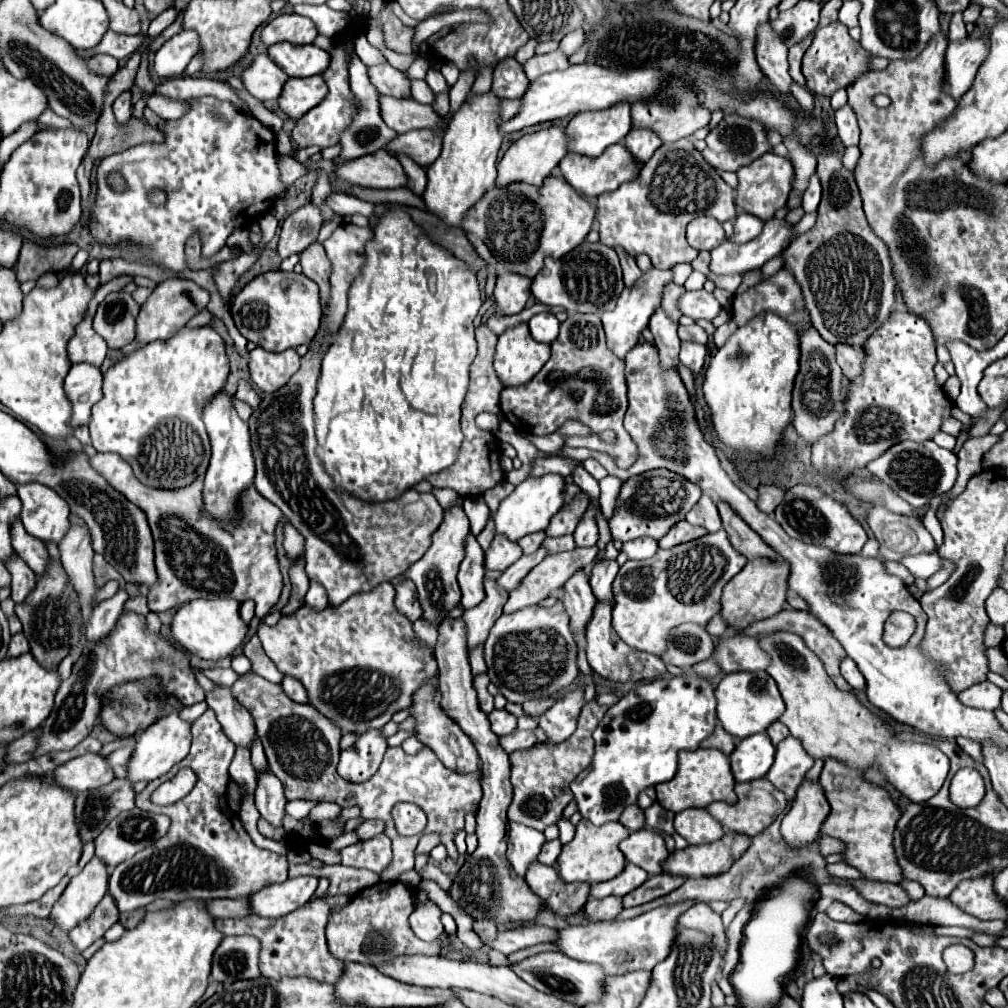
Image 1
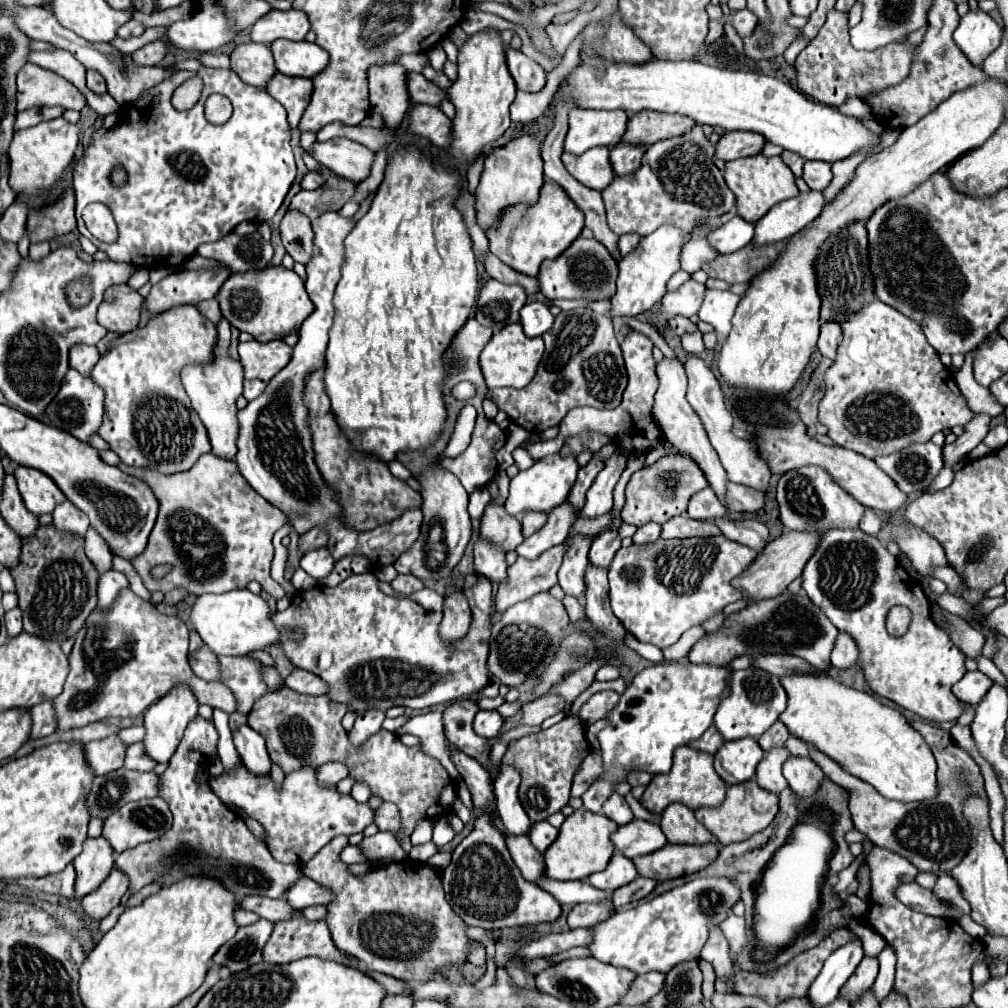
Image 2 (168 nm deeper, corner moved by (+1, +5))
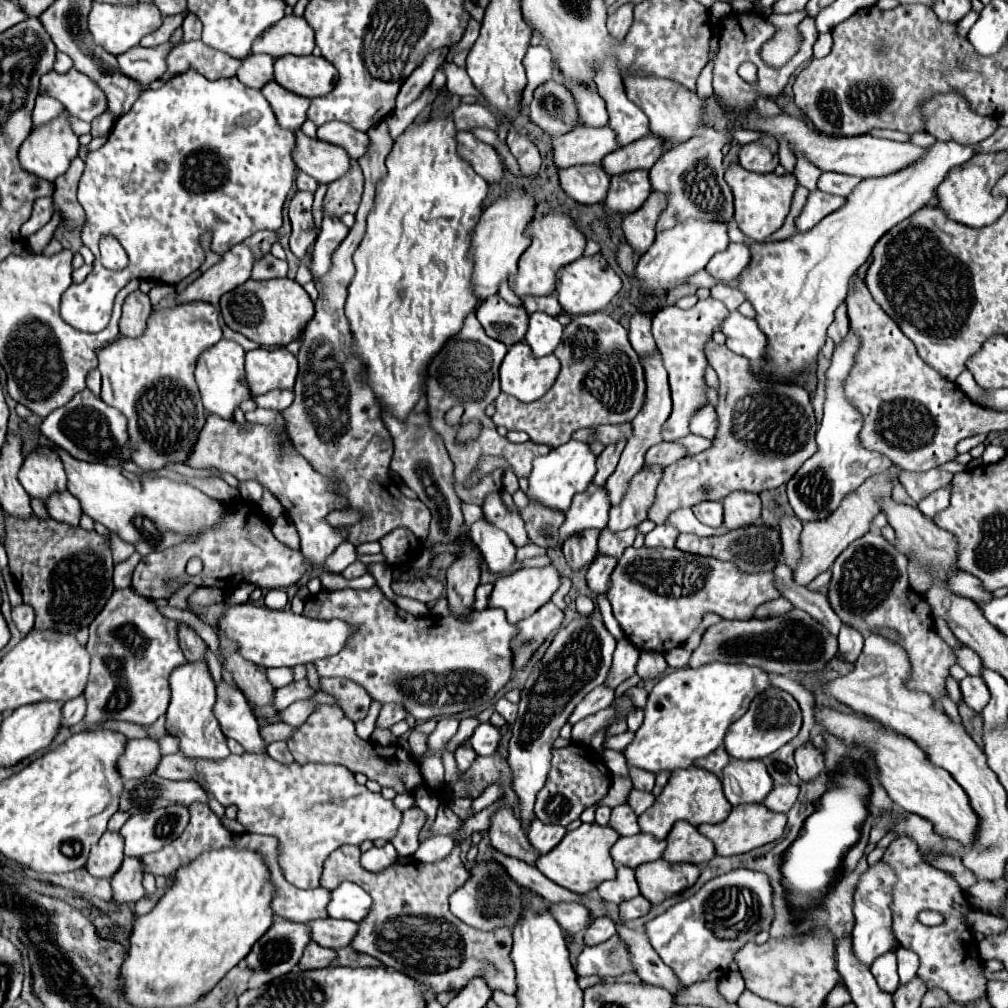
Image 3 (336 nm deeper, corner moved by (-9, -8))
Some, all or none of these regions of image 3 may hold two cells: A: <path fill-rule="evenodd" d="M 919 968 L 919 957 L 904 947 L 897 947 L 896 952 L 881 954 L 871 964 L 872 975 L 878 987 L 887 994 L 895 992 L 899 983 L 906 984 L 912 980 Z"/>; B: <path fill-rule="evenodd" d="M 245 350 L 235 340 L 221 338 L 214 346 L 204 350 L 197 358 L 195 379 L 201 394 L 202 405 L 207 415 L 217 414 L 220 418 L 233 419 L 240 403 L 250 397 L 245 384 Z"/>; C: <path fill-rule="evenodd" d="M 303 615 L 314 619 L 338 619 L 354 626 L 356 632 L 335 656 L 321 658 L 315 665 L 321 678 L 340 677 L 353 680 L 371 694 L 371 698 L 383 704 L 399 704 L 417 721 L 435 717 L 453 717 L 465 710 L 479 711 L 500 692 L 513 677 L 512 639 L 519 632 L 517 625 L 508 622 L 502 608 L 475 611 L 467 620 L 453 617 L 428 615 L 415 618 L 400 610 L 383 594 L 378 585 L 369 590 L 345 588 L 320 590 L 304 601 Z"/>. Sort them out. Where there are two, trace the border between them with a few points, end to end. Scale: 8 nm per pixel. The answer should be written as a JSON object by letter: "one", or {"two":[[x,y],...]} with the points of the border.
{"A":{"two":[[895,952],[896,967],[899,982]]},"B":"one","C":"one"}

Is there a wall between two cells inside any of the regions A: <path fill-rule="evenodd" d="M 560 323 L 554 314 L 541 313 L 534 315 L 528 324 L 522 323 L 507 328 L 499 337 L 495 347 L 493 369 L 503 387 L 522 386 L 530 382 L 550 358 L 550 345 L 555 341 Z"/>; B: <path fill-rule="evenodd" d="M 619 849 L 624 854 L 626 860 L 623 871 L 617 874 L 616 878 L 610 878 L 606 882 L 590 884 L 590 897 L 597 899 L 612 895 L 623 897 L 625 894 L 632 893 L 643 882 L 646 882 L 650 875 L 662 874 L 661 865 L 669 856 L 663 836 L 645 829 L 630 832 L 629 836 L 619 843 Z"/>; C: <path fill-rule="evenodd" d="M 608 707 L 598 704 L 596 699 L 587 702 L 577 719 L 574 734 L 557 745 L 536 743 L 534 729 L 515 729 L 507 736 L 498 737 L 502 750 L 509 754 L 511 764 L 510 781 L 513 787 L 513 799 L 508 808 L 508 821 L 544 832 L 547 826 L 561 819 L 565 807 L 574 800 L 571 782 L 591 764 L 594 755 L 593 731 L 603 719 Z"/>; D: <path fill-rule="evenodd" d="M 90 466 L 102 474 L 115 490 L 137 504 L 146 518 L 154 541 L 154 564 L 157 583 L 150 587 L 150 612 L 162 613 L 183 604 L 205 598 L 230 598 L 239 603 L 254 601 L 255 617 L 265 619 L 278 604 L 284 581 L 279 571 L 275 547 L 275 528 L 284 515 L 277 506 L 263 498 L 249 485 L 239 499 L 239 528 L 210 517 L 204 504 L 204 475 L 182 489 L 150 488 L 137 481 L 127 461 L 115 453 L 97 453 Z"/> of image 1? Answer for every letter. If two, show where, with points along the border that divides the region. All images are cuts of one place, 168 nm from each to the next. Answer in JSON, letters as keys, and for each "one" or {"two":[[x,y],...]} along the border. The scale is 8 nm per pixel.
{"A":{"two":[[528,324],[527,327],[530,335],[535,340],[550,344]]},"B":{"two":[[626,862],[633,863],[650,874]]},"C":{"two":[[535,742],[525,749],[519,749],[509,754]]},"D":"one"}

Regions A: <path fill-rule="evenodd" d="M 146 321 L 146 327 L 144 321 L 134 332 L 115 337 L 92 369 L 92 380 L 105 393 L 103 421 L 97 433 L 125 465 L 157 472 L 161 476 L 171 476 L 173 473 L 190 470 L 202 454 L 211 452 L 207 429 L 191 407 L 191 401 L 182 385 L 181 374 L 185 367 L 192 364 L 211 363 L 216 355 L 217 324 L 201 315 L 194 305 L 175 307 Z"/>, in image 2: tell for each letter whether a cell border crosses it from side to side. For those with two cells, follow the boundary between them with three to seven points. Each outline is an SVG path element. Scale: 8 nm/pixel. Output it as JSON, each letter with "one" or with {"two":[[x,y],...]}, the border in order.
{"A":"one"}

